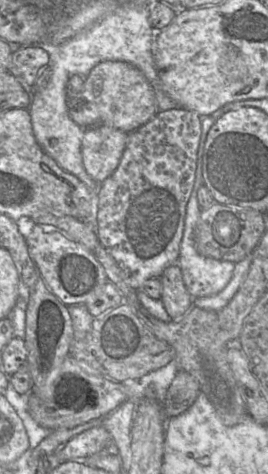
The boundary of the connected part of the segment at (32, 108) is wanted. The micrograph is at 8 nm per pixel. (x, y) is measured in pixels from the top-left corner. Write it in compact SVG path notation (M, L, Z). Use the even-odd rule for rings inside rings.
M50 43L40 44L52 54L53 75L49 83L42 89L32 92L31 103L28 108L33 134L36 141L55 162L65 171L75 175L91 190L98 190L99 183L94 180L85 170L82 160L81 144L84 129L75 123L68 113L66 89L64 89L67 76L69 77L70 59L63 52L63 44L51 48Z

